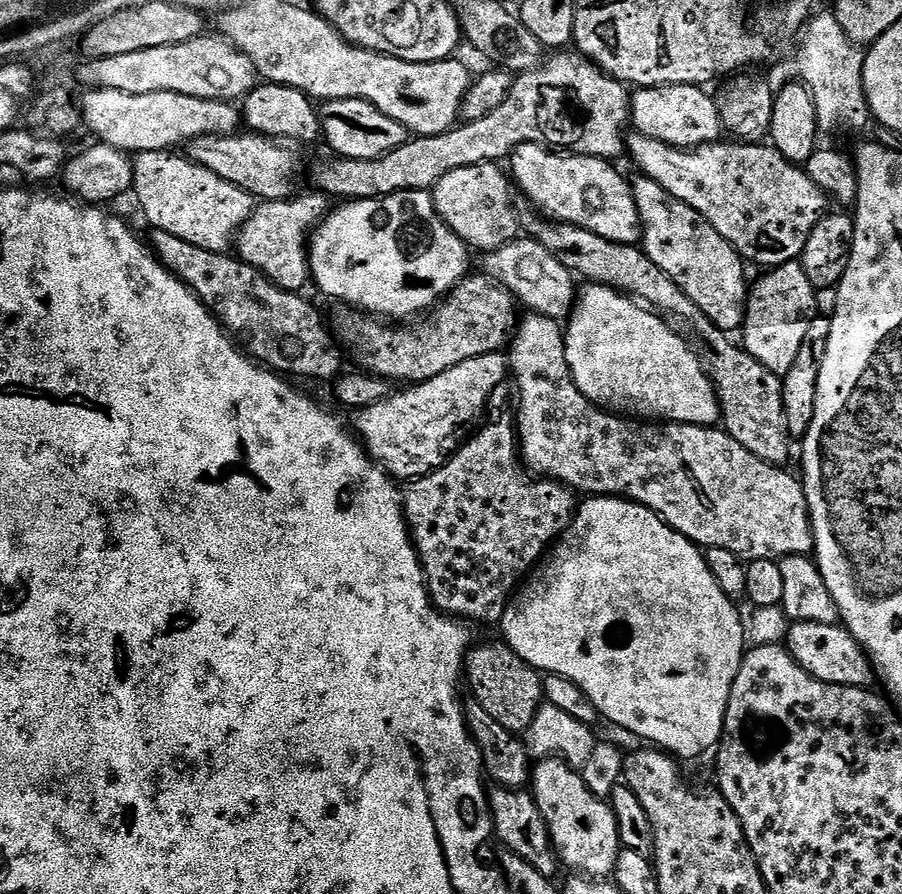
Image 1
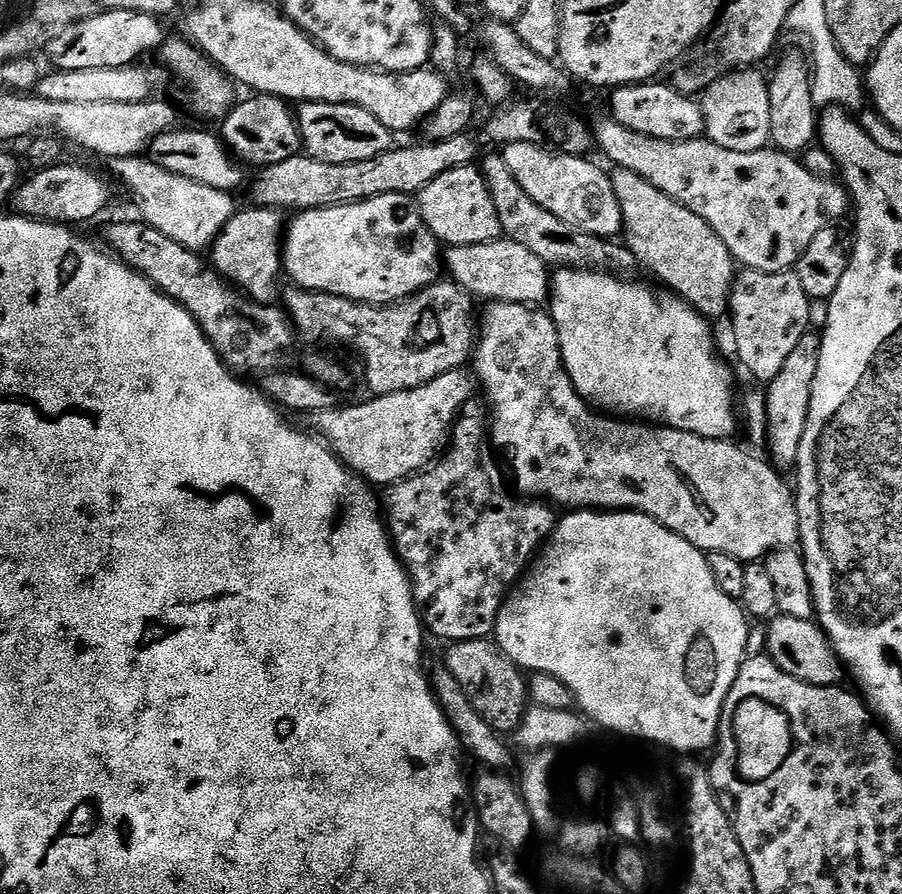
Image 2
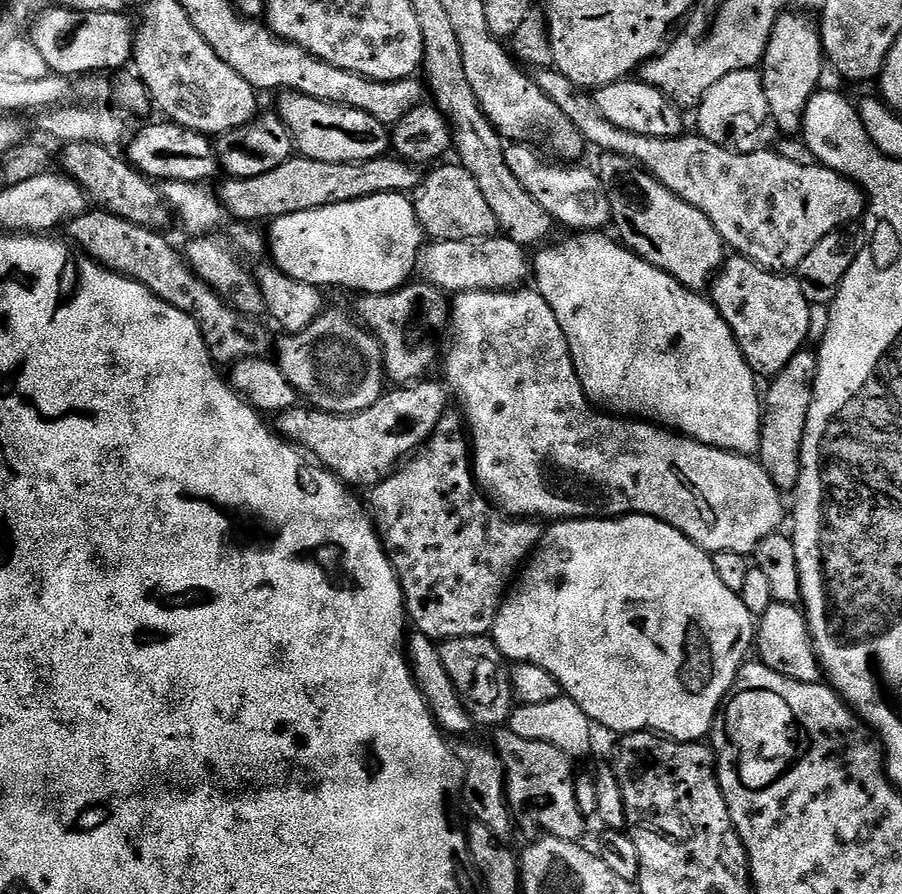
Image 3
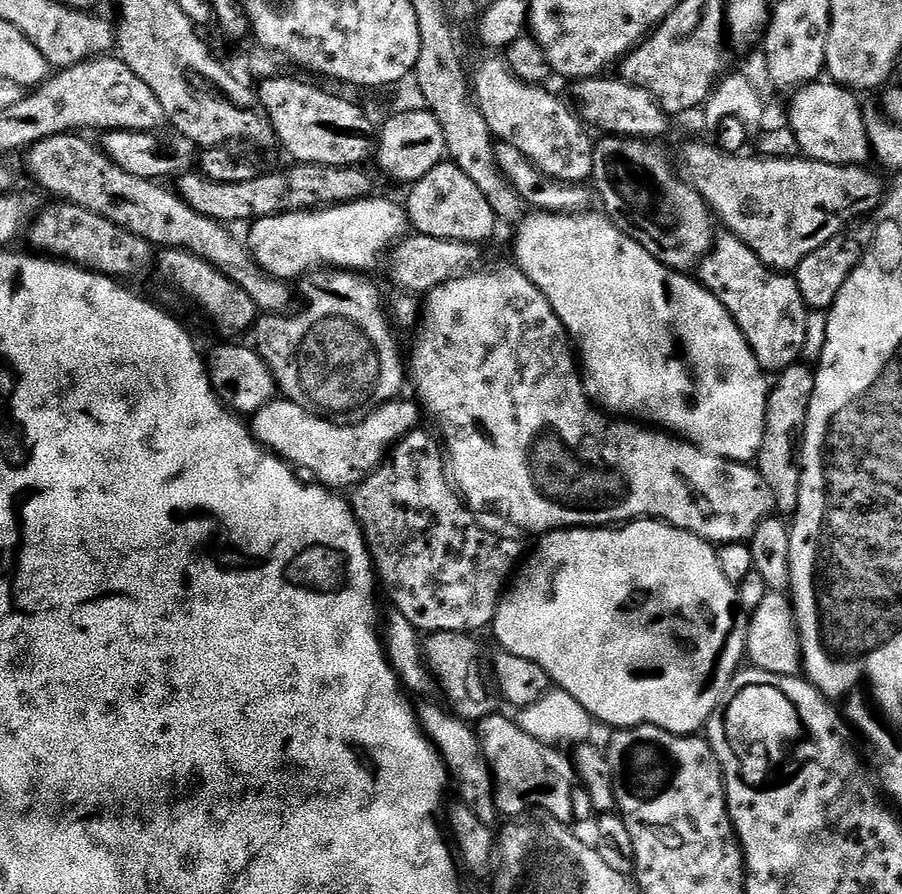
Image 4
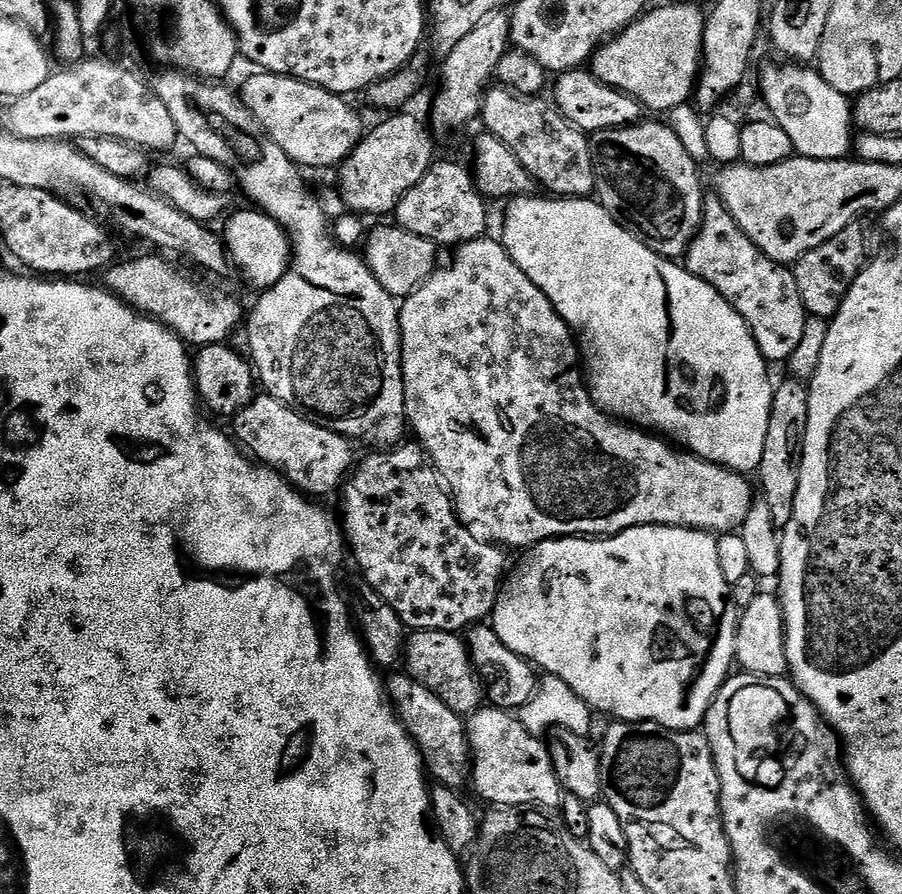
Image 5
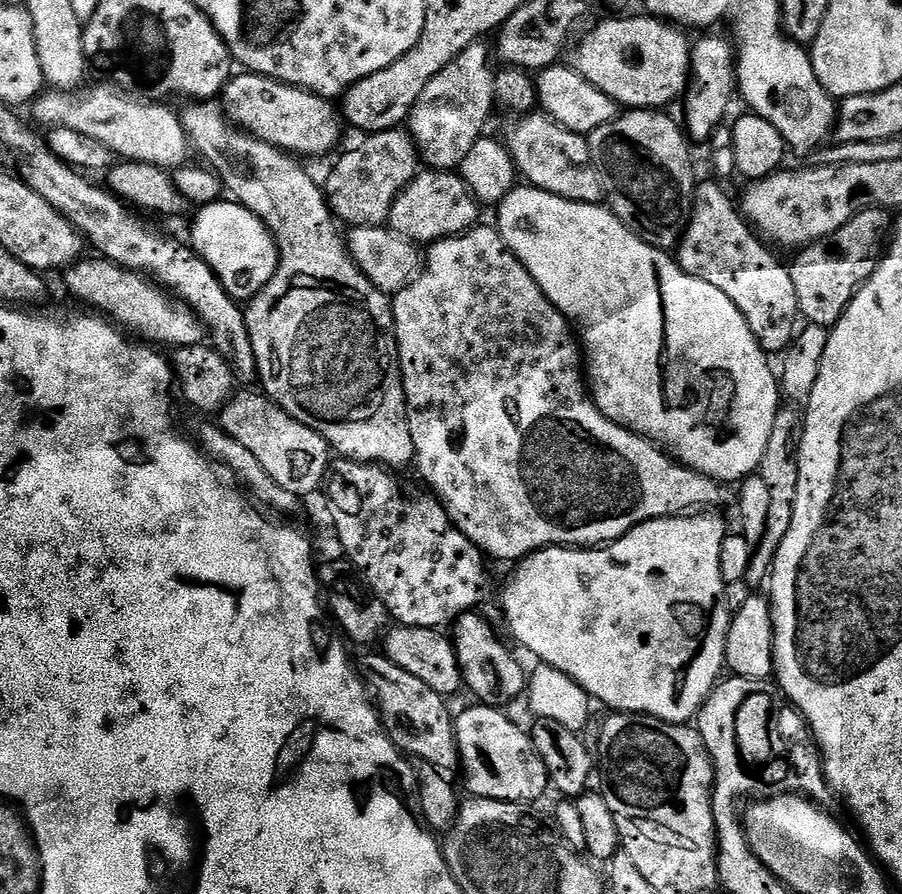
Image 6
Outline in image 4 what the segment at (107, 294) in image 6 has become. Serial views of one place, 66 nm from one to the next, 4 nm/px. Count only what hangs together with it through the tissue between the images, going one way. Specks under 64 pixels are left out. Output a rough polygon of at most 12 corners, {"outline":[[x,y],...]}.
{"outline":[[161,251],[160,272],[224,332],[258,319],[254,298],[210,262]]}

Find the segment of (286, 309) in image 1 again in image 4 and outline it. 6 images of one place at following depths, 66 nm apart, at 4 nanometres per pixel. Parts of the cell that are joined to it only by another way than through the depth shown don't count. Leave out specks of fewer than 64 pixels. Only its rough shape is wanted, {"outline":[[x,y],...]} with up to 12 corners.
{"outline":[[77,204],[45,207],[33,253],[113,278],[154,249]]}

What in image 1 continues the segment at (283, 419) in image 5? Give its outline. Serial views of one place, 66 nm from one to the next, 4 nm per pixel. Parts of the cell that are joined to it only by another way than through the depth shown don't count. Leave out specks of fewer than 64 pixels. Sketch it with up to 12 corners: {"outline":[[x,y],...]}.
{"outline":[[503,351],[355,413],[355,435],[393,480],[444,465],[509,376]]}

